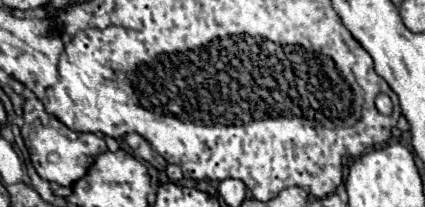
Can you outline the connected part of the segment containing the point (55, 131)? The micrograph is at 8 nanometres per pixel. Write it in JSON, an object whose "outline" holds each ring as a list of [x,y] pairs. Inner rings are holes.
{"outline":[[[28,98],[24,104],[22,138],[30,152],[32,166],[36,168],[40,178],[56,182],[60,186],[72,186],[74,182],[78,182],[94,164],[96,156],[106,152],[106,142],[102,138],[98,138],[96,134],[80,134],[68,130],[64,124],[60,124],[60,120],[44,110],[44,104],[38,98]]]}

